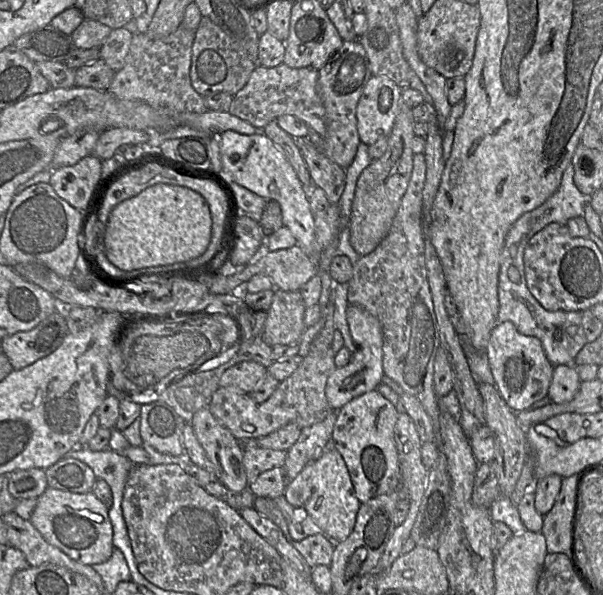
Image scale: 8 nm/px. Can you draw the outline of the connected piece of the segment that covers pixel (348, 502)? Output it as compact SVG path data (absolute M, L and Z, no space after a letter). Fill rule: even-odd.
M337 449L325 451L318 459L307 464L293 480L288 481L284 497L292 506L305 509L312 520L321 528L323 534L334 543L345 540L351 534L361 504L355 496L345 461Z

